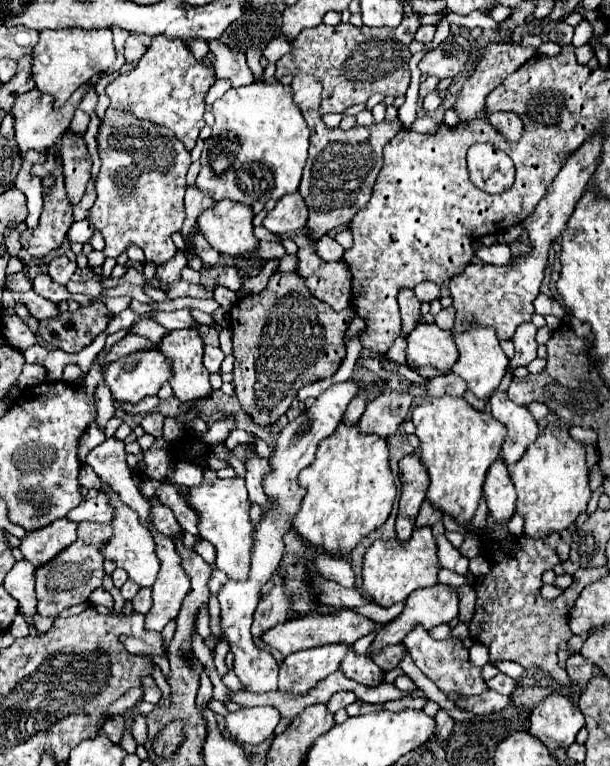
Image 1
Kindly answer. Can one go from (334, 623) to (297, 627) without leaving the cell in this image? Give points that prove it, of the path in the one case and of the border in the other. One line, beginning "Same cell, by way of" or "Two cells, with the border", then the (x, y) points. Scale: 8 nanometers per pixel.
Same cell, by way of (316, 621)

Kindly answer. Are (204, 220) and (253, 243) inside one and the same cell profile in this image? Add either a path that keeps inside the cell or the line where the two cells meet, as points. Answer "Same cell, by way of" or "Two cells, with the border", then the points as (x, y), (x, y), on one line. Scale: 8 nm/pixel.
Same cell, by way of (227, 234)

